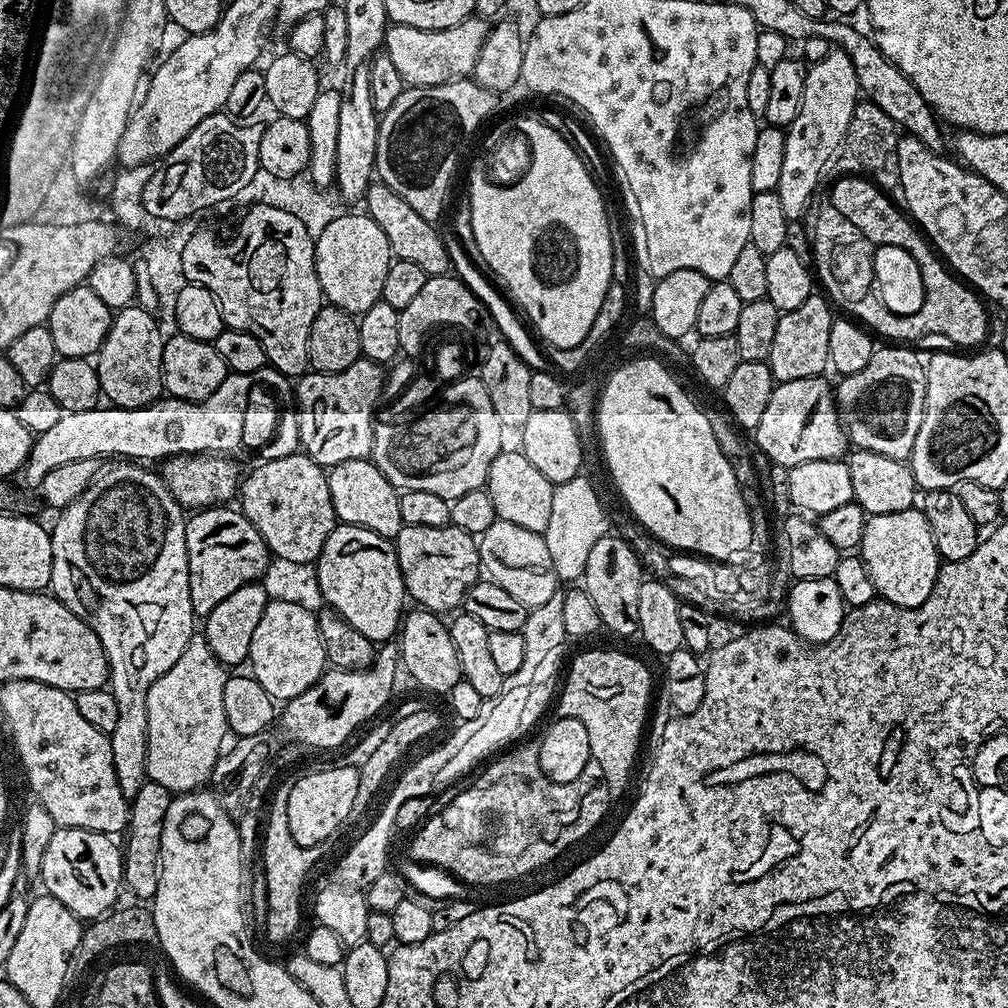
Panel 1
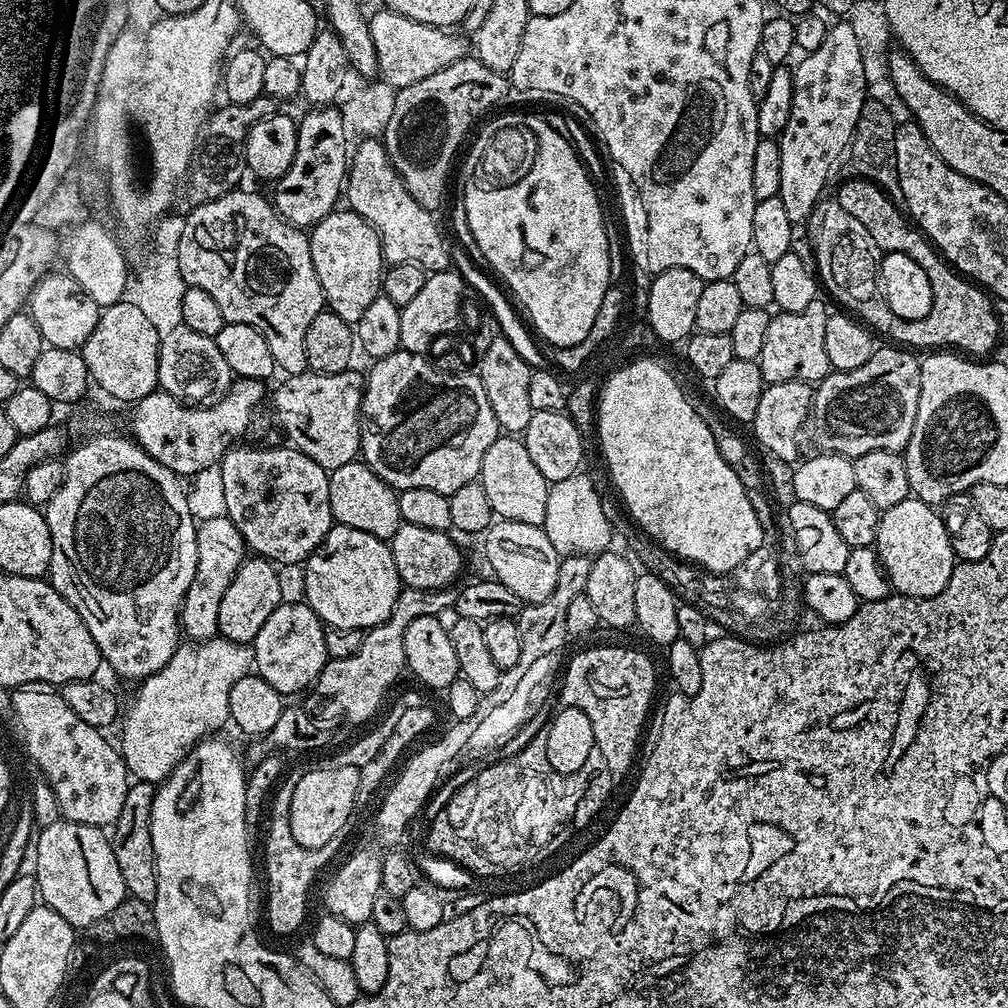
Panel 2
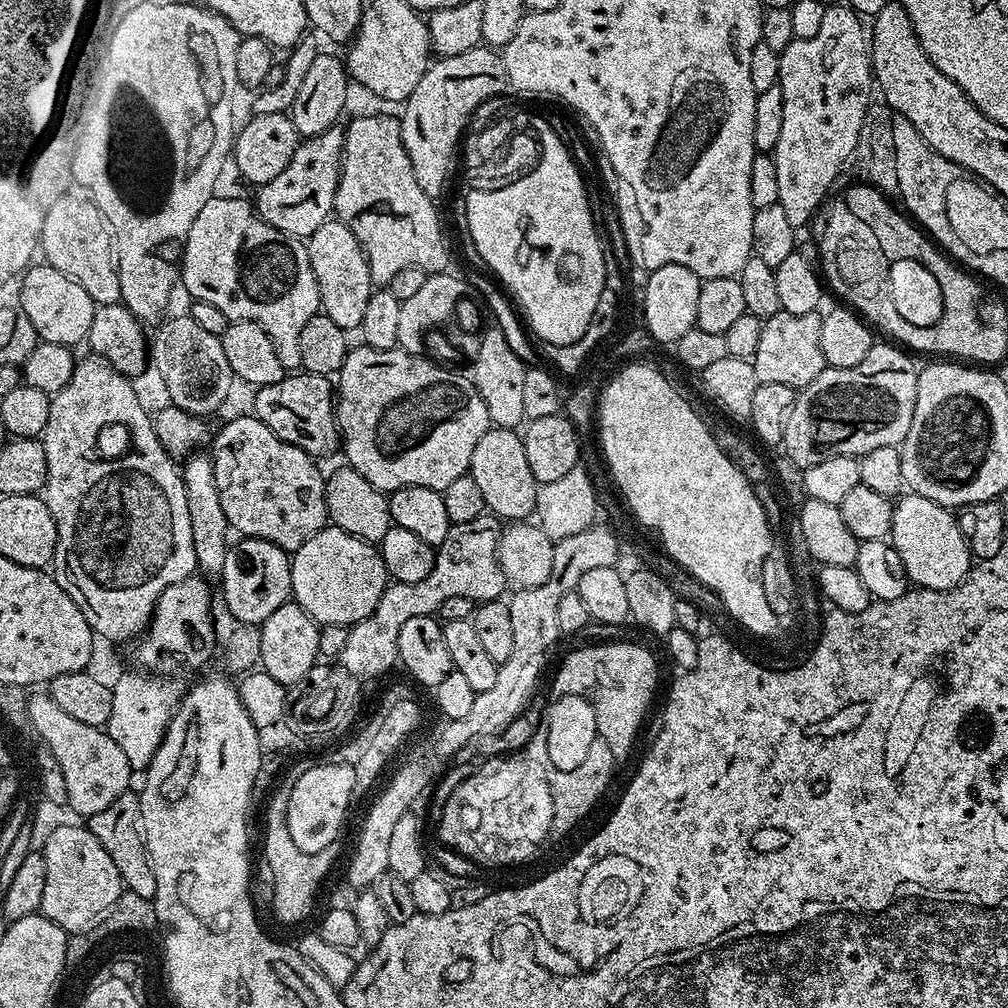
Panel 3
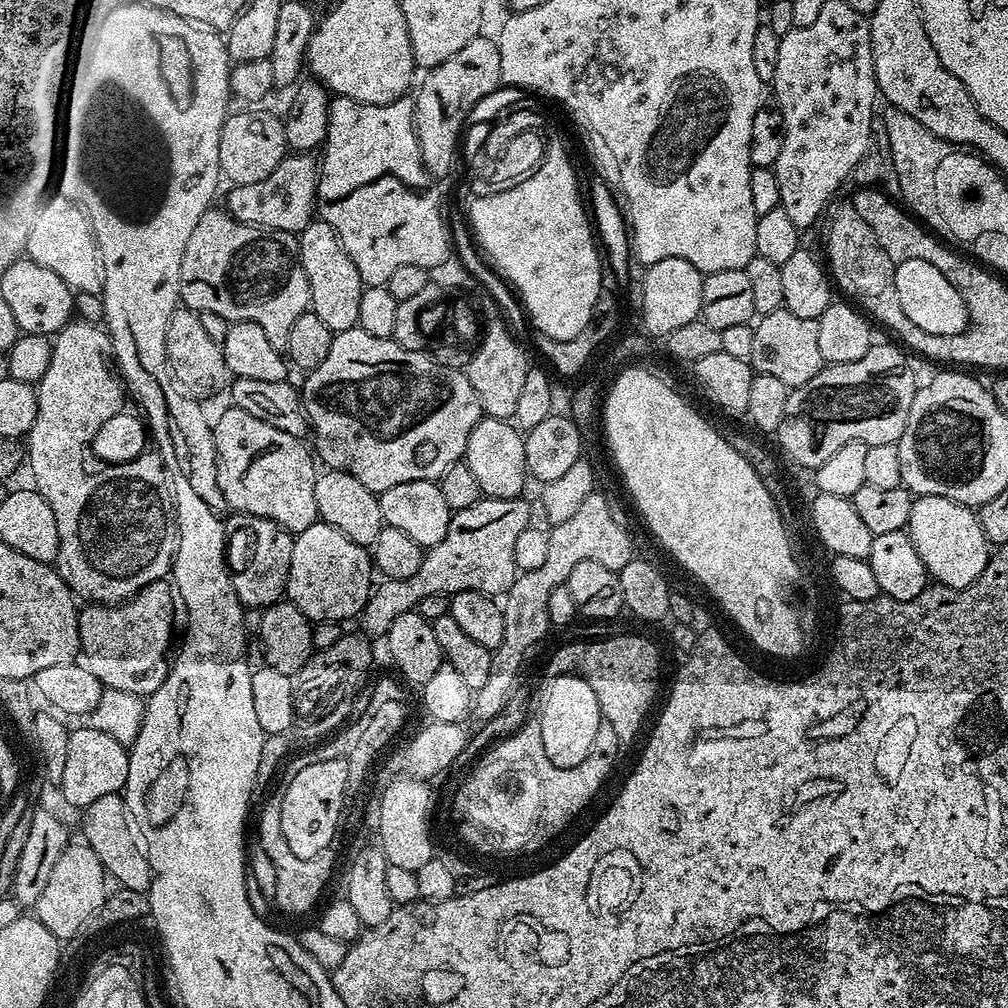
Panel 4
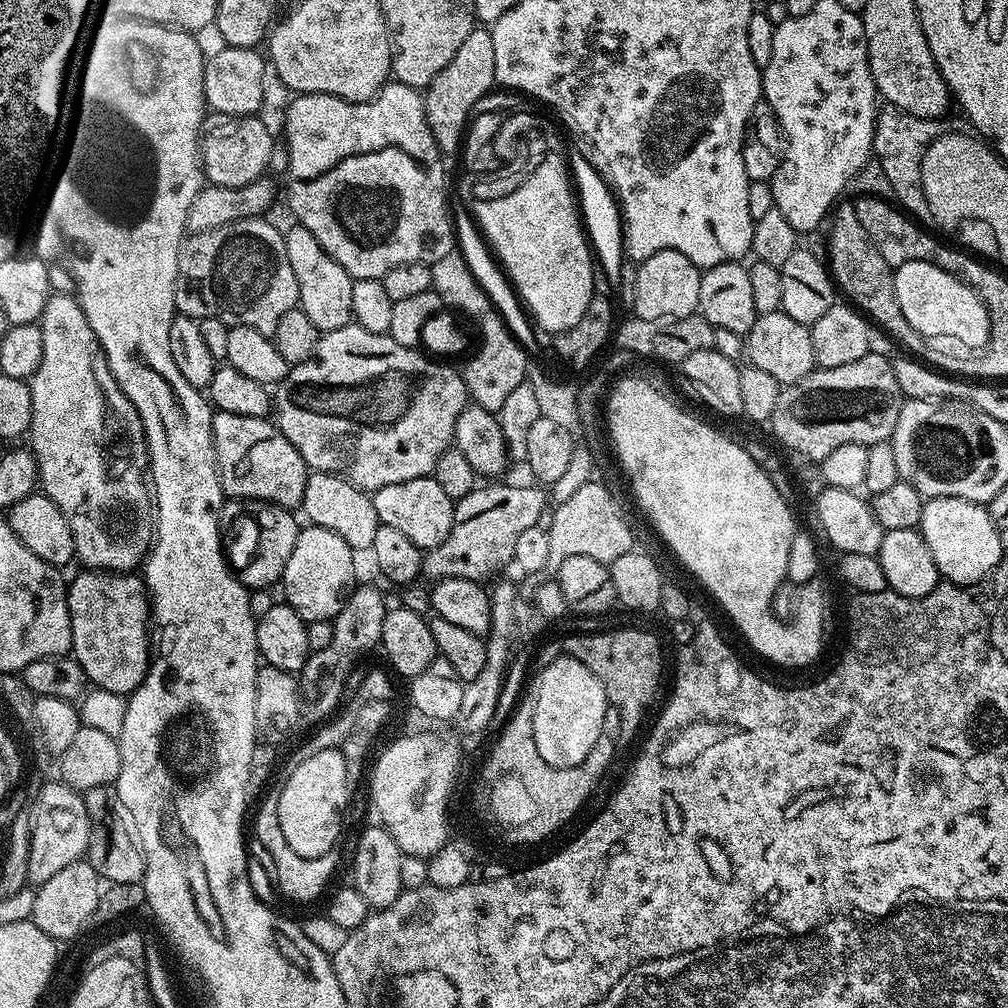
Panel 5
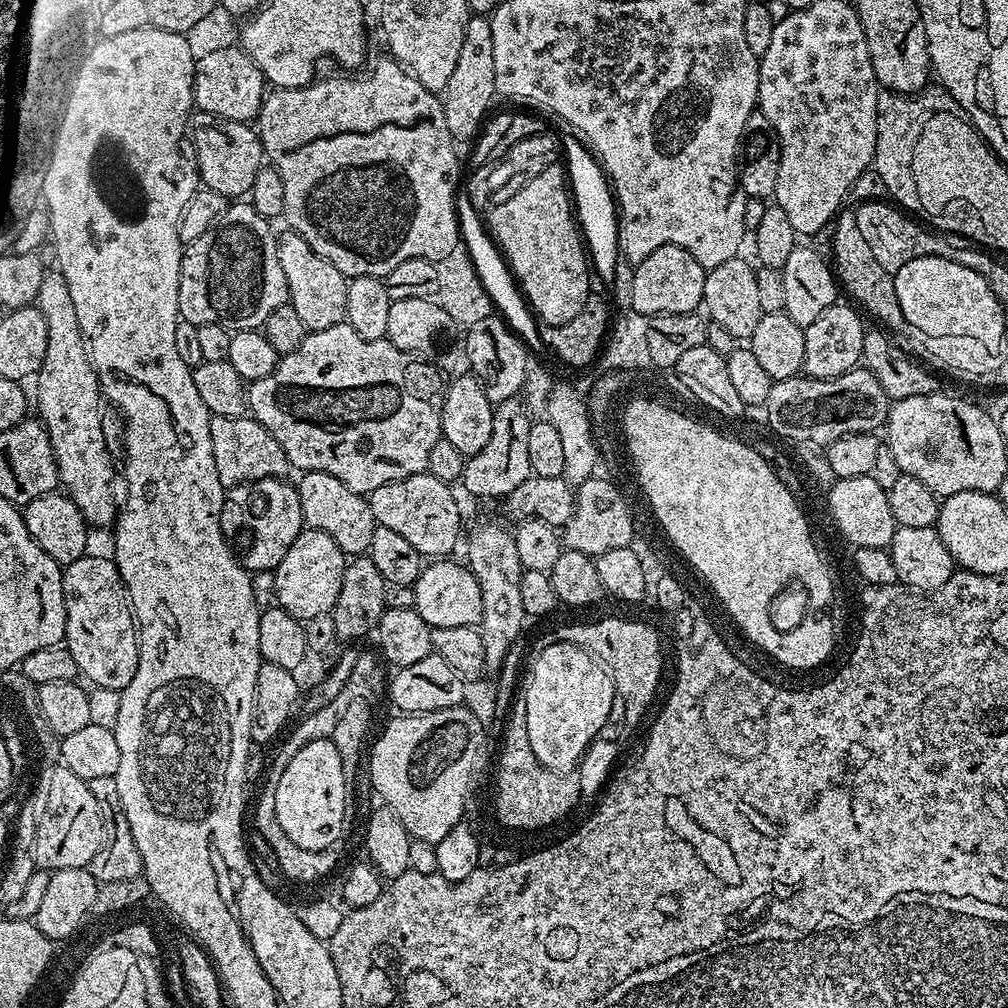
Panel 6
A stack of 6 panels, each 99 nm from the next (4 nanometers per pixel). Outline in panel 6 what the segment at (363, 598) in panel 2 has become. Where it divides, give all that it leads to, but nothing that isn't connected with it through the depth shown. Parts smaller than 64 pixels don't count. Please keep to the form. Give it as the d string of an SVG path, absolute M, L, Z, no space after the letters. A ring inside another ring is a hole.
M305 527L303 532L294 538L290 550L286 550L286 558L278 562L274 573L276 579L275 603L286 614L301 622L332 611L334 602L338 602L338 590L342 590L342 578L346 557L338 542L330 538L330 534L322 534L322 530Z

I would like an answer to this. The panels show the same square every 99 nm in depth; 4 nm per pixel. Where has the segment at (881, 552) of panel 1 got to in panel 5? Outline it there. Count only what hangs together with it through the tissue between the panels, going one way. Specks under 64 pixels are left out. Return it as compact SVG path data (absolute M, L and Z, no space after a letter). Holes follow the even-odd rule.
M934 496L925 499L918 531L926 546L930 546L930 554L934 554L934 566L938 566L941 577L952 586L974 586L978 581L991 577L1001 558L1006 555L1004 540L1000 537L1003 536L1001 529L994 526L987 507L962 498Z

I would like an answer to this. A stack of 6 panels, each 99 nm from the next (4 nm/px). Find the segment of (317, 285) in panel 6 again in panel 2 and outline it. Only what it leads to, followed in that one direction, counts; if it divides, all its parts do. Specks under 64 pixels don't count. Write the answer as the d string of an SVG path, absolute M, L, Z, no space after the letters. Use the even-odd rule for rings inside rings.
M334 210L312 225L308 237L310 258L314 258L314 274L318 274L327 311L355 326L370 302L381 295L386 265L380 239L370 222L354 211L340 211Z

